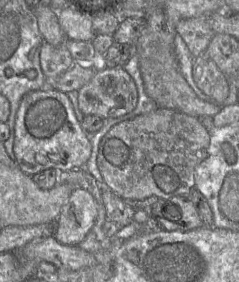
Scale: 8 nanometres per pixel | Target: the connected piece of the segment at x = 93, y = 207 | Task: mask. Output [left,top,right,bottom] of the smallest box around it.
[53,188,97,245]

